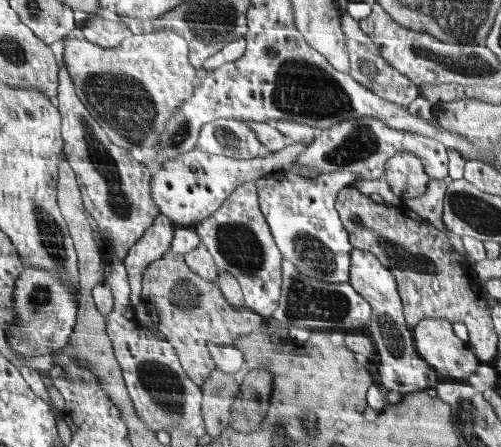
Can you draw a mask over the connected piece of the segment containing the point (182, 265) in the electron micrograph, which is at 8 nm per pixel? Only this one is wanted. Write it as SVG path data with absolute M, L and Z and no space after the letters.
M174 250L144 271L142 303L149 309L154 326L175 345L188 376L200 386L204 386L206 378L217 368L207 344L234 346L242 335L262 327L265 320L246 305L232 306L217 284L195 273L185 261L185 255Z

